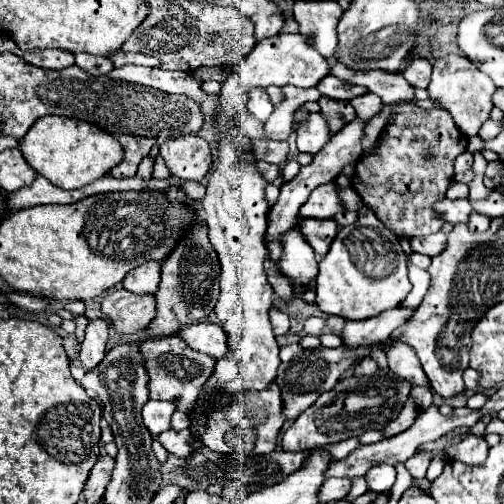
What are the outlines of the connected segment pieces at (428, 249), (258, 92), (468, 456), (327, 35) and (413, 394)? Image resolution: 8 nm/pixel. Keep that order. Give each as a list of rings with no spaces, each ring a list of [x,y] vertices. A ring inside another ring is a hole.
[[[439,231],[439,233],[427,235],[427,237],[413,237],[411,245],[413,245],[413,251],[429,255],[429,257],[435,257],[435,255],[439,255],[445,249],[447,235]]]
[[[251,89],[249,91],[249,103],[247,103],[247,107],[263,123],[273,113],[273,103],[271,103],[271,99],[269,99],[269,95],[267,95],[265,89]]]
[[[469,433],[463,439],[459,439],[457,443],[449,445],[447,455],[449,455],[449,459],[455,459],[455,461],[461,461],[467,465],[481,465],[487,457],[487,449],[489,449],[489,445],[487,445],[485,437]]]
[[[295,1],[293,19],[299,23],[299,33],[313,33],[313,45],[323,57],[333,57],[337,47],[337,23],[343,9],[337,1]]]
[[[414,386],[411,388],[410,397],[417,403],[417,406],[425,411],[432,403],[431,387]]]

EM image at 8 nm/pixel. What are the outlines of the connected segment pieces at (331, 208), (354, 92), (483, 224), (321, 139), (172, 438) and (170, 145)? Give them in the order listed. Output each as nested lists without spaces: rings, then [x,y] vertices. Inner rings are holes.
[[[325,183],[317,187],[309,201],[299,209],[301,217],[313,217],[313,219],[331,219],[335,213],[343,211],[345,205],[337,197],[337,185],[335,183]]]
[[[329,75],[329,77],[323,77],[321,79],[321,85],[317,85],[317,89],[321,91],[321,95],[325,97],[331,97],[331,99],[339,99],[339,101],[351,101],[359,95],[365,95],[369,93],[365,87],[359,87],[359,85],[351,85],[335,75]]]
[[[473,211],[473,213],[469,215],[469,223],[467,223],[467,225],[469,225],[471,231],[487,231],[487,229],[489,229],[489,221],[491,221],[491,217]]]
[[[309,113],[305,125],[299,125],[297,129],[297,149],[301,153],[317,155],[327,141],[331,139],[329,127],[325,125],[325,119],[319,117],[319,113]]]
[[[167,429],[157,439],[171,455],[185,457],[185,453],[189,453],[189,429],[183,429],[183,431]]]
[[[185,135],[161,143],[159,155],[165,159],[171,175],[189,181],[205,181],[213,167],[211,147],[197,135]]]

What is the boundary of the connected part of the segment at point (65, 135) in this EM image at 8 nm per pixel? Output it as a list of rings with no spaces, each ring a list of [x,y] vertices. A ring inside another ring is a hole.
[[[45,115],[35,121],[29,133],[19,141],[19,151],[39,175],[61,189],[79,189],[89,185],[101,175],[107,175],[123,157],[123,149],[111,133],[89,125],[87,121],[53,115]]]

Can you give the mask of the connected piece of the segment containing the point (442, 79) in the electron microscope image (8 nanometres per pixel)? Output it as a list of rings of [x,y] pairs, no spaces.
[[[445,55],[441,59],[435,61],[433,65],[433,77],[431,77],[431,85],[429,85],[429,93],[433,101],[439,101],[453,117],[457,127],[467,135],[477,135],[481,125],[489,119],[489,111],[493,109],[491,103],[491,95],[495,93],[495,85],[489,77],[485,77],[483,73],[477,73],[477,67],[471,65],[471,61],[467,57],[461,55]]]

